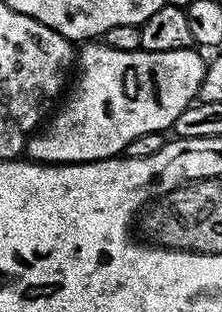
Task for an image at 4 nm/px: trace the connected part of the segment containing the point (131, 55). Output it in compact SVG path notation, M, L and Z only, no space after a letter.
M88 43L81 49L84 50L78 53L80 78L76 90L67 94L68 102L66 97L42 131L29 136L26 150L29 161L79 165L119 157L138 135L171 130L178 115L200 96L206 61L196 54L195 48L147 53L142 48L114 51L114 47L103 43Z

